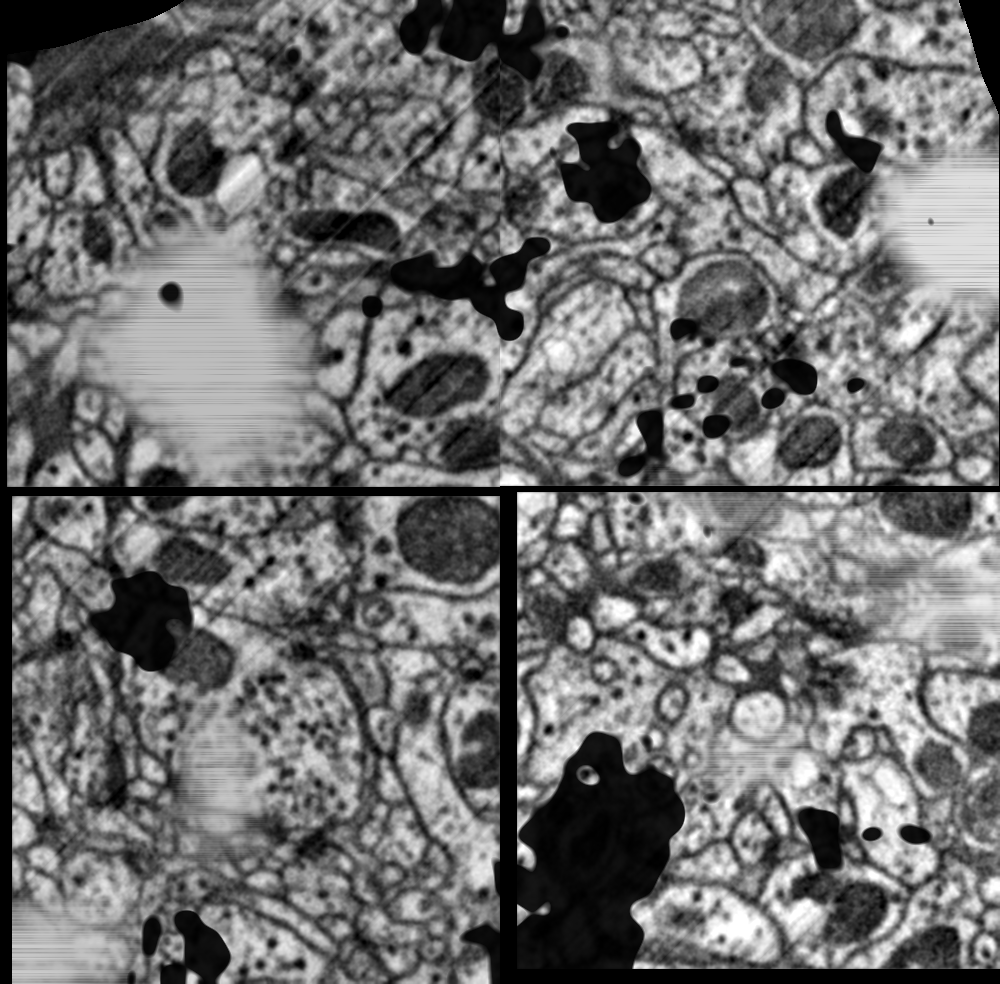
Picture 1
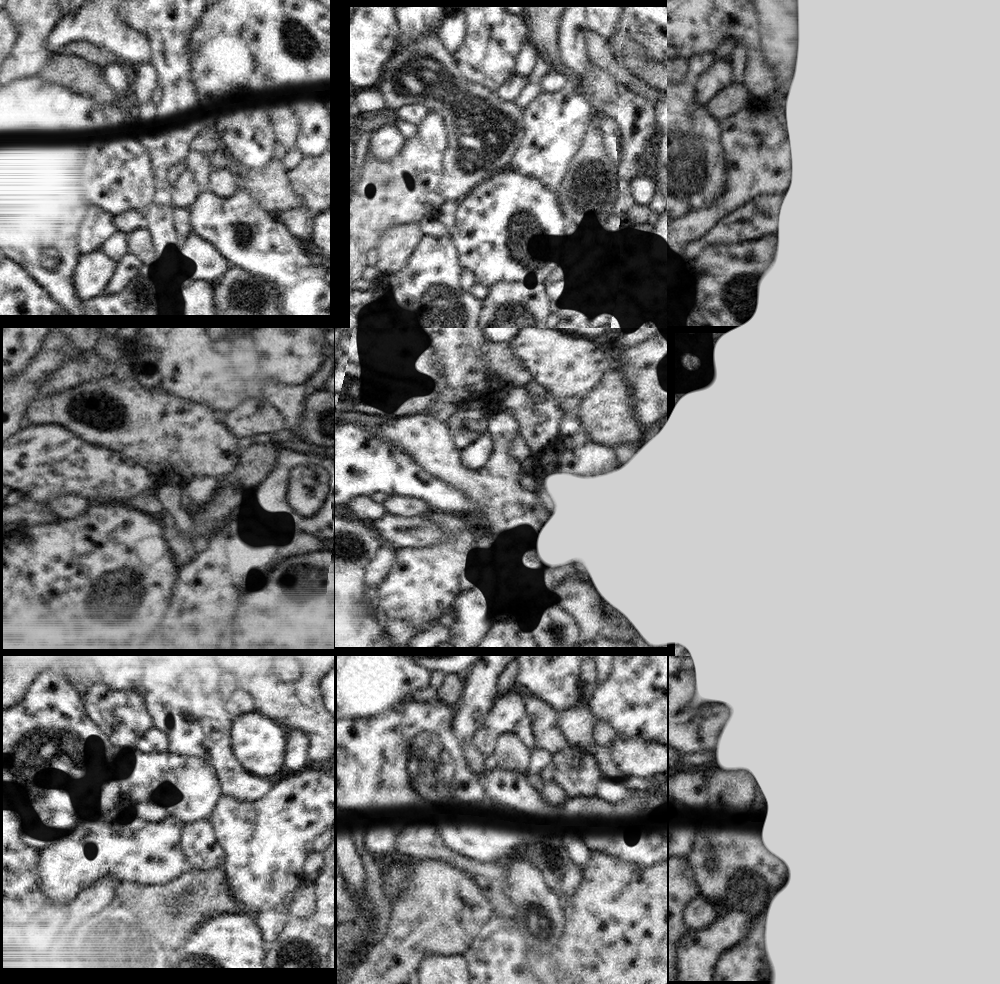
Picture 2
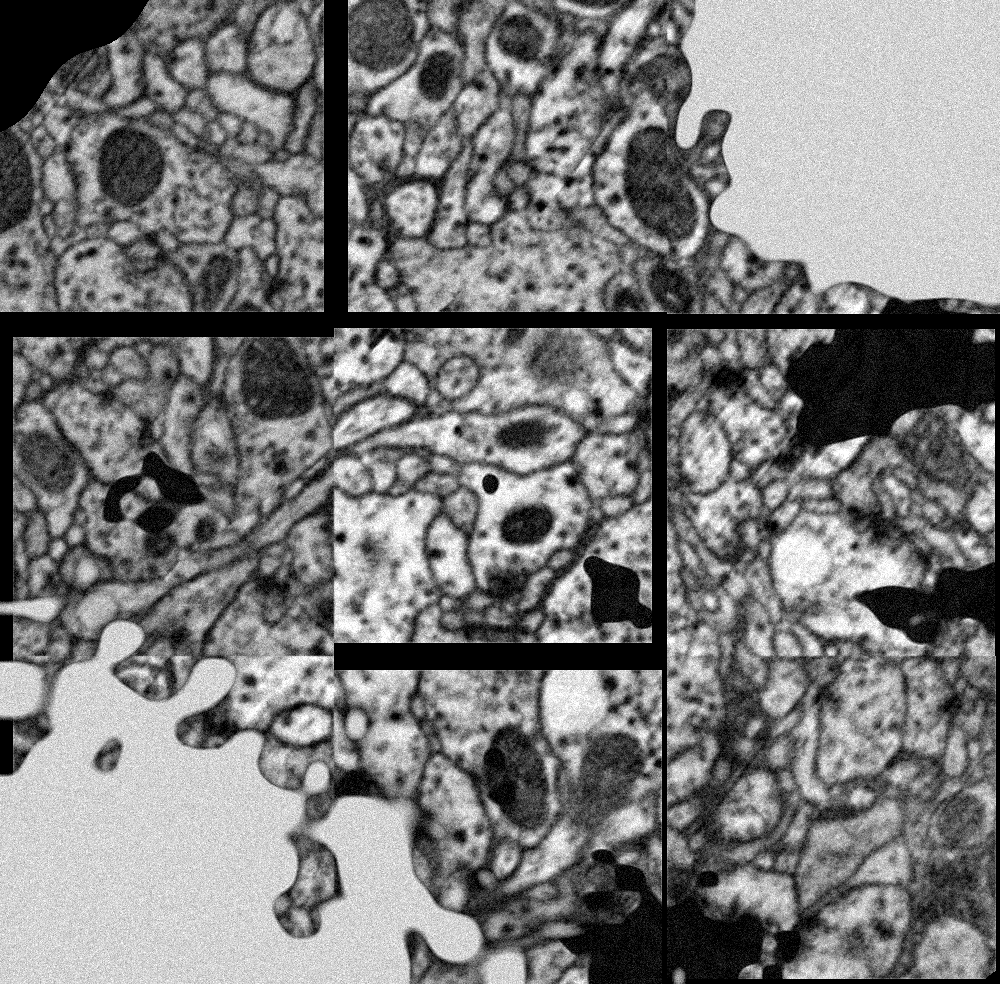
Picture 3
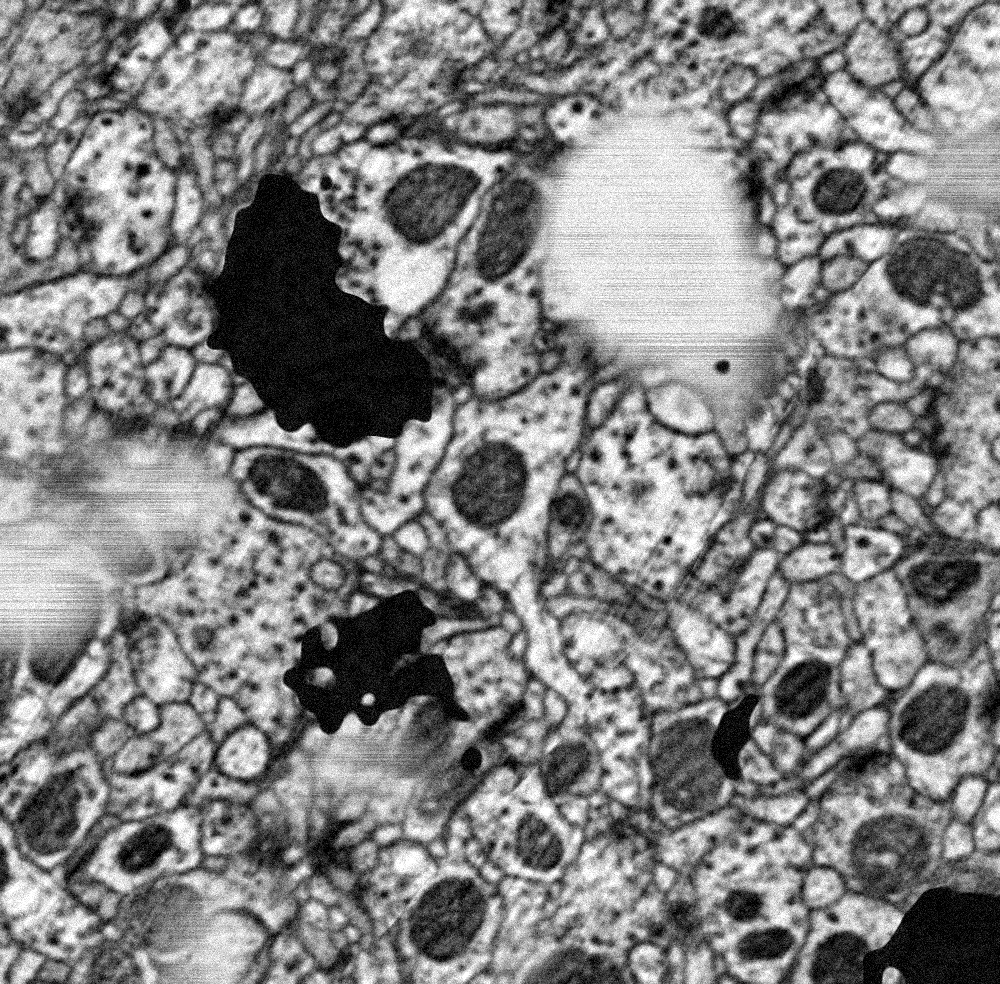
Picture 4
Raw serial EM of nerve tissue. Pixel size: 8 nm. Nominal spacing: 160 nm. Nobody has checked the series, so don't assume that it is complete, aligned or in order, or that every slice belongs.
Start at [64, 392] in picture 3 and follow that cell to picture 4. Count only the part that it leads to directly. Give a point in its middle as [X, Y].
[494, 493]

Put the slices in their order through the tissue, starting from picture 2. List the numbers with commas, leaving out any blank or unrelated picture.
2, 1, 4, 3

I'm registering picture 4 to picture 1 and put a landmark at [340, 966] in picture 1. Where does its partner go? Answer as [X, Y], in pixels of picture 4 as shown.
[89, 301]

